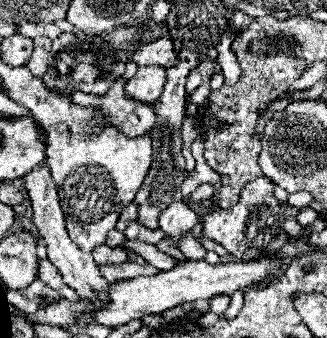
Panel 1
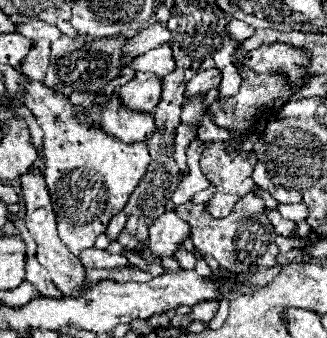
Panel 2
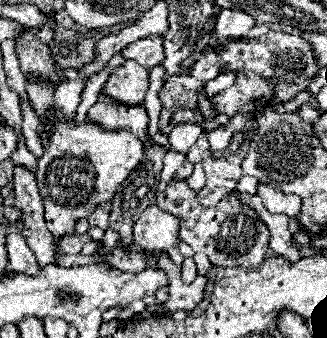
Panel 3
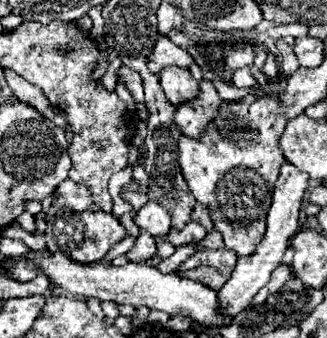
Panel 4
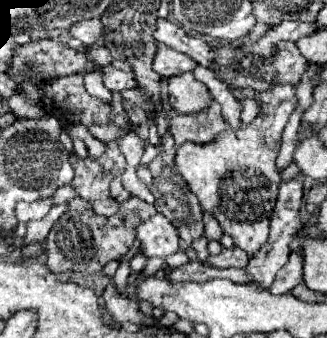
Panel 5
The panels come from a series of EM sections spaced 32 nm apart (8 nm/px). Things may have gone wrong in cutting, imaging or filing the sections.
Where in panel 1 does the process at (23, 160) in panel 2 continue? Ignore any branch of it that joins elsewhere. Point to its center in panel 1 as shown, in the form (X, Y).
(23, 148)

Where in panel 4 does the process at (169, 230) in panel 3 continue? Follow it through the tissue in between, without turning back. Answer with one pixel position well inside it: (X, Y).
(153, 218)

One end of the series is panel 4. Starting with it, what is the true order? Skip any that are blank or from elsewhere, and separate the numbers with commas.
4, 1, 2, 5, 3

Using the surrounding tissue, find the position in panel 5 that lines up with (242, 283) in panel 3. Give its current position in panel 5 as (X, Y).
(67, 290)

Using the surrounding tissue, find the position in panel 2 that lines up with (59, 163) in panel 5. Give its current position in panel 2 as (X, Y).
(267, 163)

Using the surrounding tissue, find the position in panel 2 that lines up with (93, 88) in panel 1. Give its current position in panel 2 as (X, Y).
(90, 91)

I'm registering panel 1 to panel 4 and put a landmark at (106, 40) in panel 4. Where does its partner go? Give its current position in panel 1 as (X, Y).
(220, 36)

